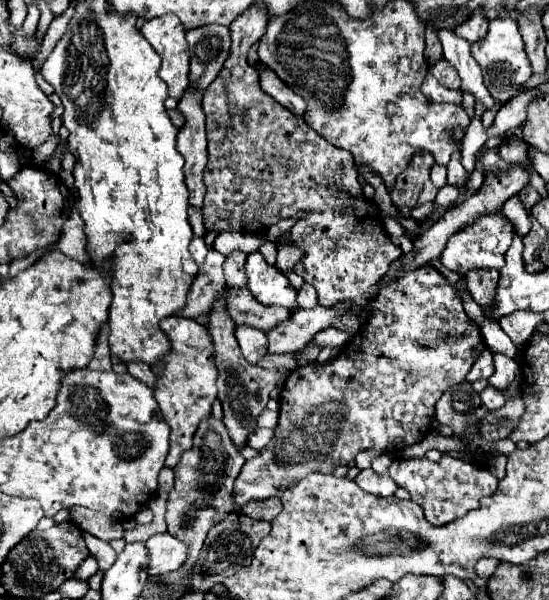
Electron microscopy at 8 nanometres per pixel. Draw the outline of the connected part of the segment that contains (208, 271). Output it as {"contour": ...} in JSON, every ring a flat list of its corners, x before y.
{"contour":[[209,250,187,294,187,308,183,308,183,312,177,312,177,316,193,318,209,312,211,302,215,300,215,294,223,286,223,262,225,262,223,254]]}

